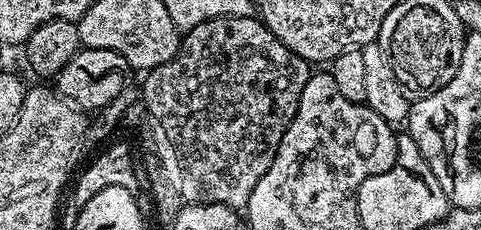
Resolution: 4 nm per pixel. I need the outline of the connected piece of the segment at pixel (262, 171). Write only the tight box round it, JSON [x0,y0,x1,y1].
[139,16,311,210]

